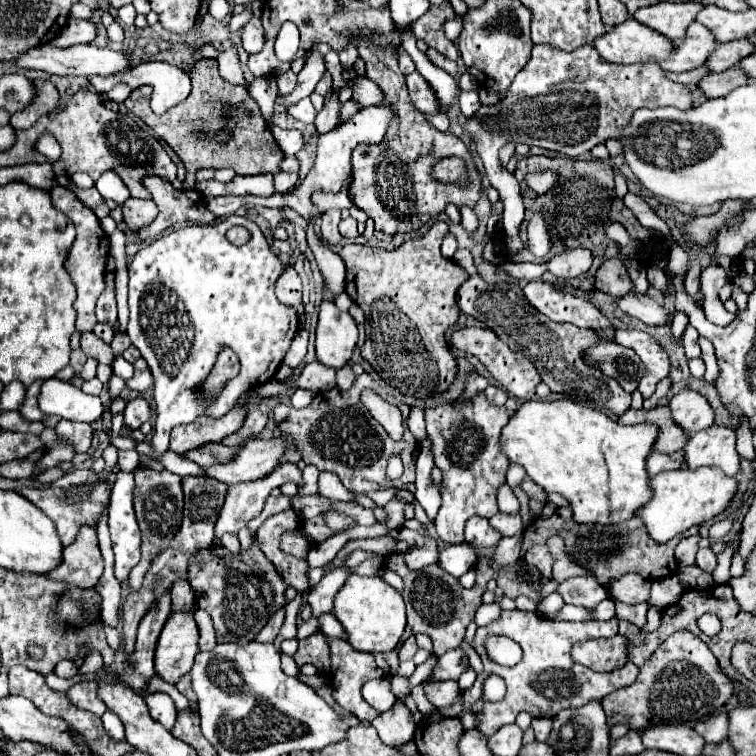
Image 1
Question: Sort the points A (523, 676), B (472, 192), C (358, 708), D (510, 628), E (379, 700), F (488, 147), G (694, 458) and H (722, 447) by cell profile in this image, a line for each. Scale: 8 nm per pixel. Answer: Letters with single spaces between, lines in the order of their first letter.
A D
B
C
E
F
G H

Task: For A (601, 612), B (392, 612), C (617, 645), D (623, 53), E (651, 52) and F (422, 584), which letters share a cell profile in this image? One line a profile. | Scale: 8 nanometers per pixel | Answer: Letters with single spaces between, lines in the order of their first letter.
A
B
C
D E
F

